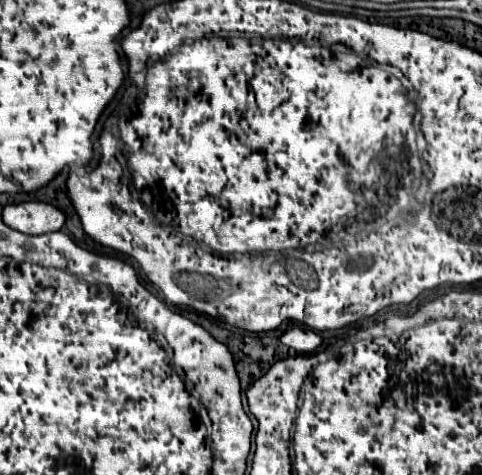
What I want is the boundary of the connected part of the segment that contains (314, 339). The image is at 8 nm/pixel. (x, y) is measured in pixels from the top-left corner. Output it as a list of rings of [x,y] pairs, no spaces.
[[[289,324],[287,332],[281,336],[281,342],[297,352],[313,352],[321,346],[321,336],[313,330],[305,330],[303,326]]]

